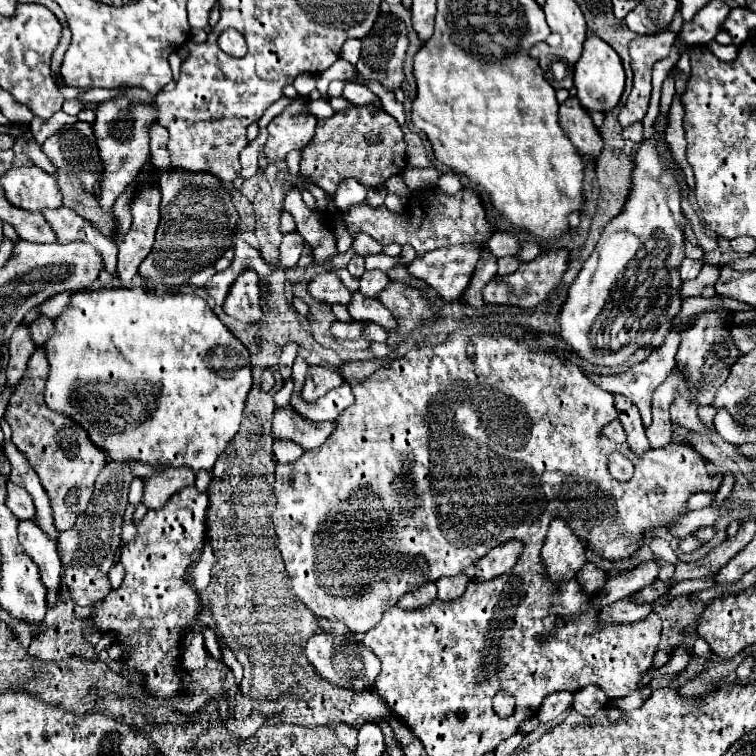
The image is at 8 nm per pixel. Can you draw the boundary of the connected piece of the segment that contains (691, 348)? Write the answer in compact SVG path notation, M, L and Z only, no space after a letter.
M715 308L699 312L695 322L689 324L689 328L683 328L681 334L681 346L677 350L677 364L689 368L689 380L687 388L691 390L697 404L711 404L715 398L717 388L727 380L733 364L741 356L737 344L731 338L731 326L729 320L735 314L735 310L729 308Z

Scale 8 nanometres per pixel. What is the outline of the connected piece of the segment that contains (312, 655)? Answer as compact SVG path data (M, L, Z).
M321 620L321 626L305 644L305 654L307 660L325 680L343 688L355 688L355 690L373 688L375 676L379 674L379 660L375 658L375 654L359 640L355 632L351 632L339 620Z

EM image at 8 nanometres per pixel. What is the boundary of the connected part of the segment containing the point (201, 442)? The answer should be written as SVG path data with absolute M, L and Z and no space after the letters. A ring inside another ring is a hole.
M103 288L103 290L79 290L73 294L67 310L55 320L57 332L47 340L47 358L49 358L49 378L45 388L45 402L51 410L59 410L69 414L87 428L89 438L95 440L99 448L103 448L111 460L139 460L149 464L163 464L163 466L189 466L195 472L203 468L213 468L215 460L223 454L227 444L239 432L239 424L245 410L245 398L251 390L251 364L249 364L249 350L245 344L217 318L217 314L209 308L209 304L197 294L167 294L155 292L149 294L143 288Z

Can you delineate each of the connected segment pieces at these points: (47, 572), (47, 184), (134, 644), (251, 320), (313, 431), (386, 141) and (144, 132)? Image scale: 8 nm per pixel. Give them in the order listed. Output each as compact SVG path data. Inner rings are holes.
M33 521L19 522L19 544L23 552L41 568L41 580L47 590L59 588L59 578L63 564L57 552L57 542L53 542Z
M37 166L7 170L7 174L1 178L1 188L13 206L31 212L61 206L61 192L55 178Z
M187 486L173 494L165 506L157 510L149 510L143 520L137 524L135 538L121 548L121 564L125 566L125 580L121 588L113 590L99 608L91 612L95 626L103 632L113 630L117 634L115 642L125 646L123 658L129 670L139 670L145 674L147 690L155 696L175 696L181 690L181 678L177 674L179 666L179 640L185 634L185 628L195 620L195 614L201 608L199 596L191 586L185 584L185 568L191 562L197 562L203 550L203 534L205 534L205 512L209 500L205 492L199 492L195 486Z
M245 268L235 282L231 284L231 290L225 298L223 310L237 318L243 324L255 324L261 322L261 304L259 304L259 276L255 270Z
M291 406L275 410L273 418L273 438L293 440L303 450L315 450L323 444L325 438L335 430L335 422L313 422L303 418Z
M373 104L351 106L317 122L315 138L303 148L301 174L309 176L329 194L335 194L337 184L345 178L357 178L363 186L377 188L389 176L399 174L405 168L405 150L403 130L391 114Z
M121 86L125 90L123 96L101 102L95 108L95 124L93 132L99 146L99 156L105 164L105 178L101 182L99 206L103 212L111 210L117 196L131 184L137 176L139 168L149 162L149 128L157 122L155 110L155 94L137 88L137 86Z

